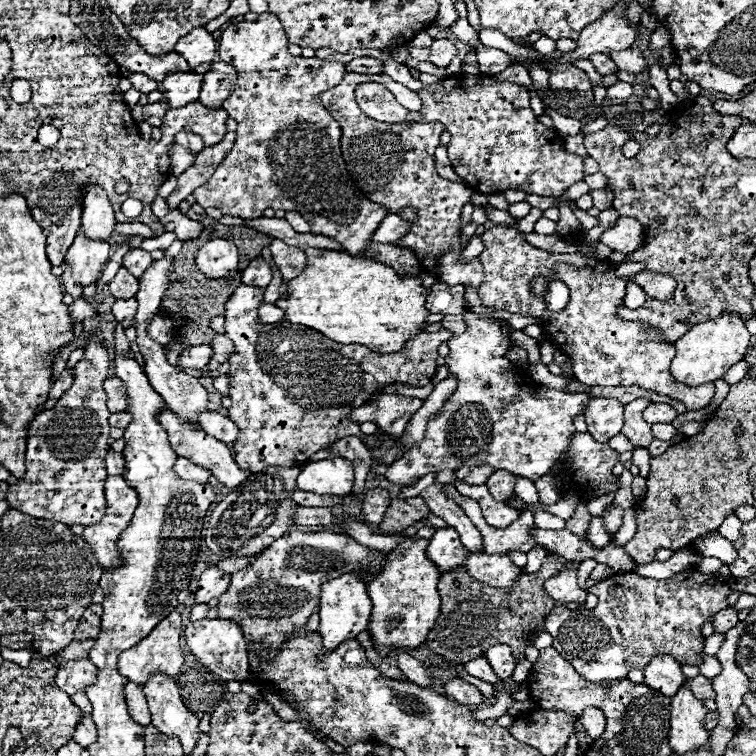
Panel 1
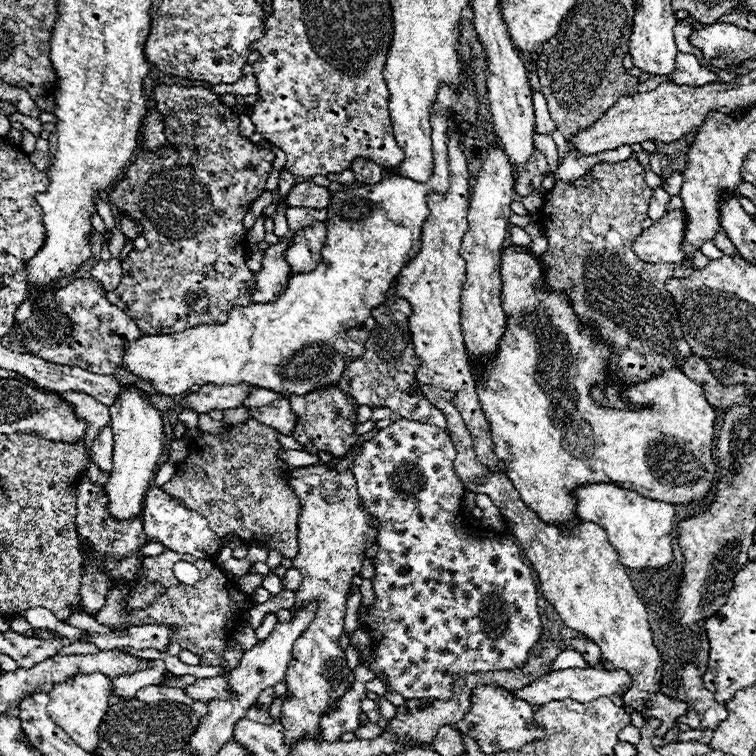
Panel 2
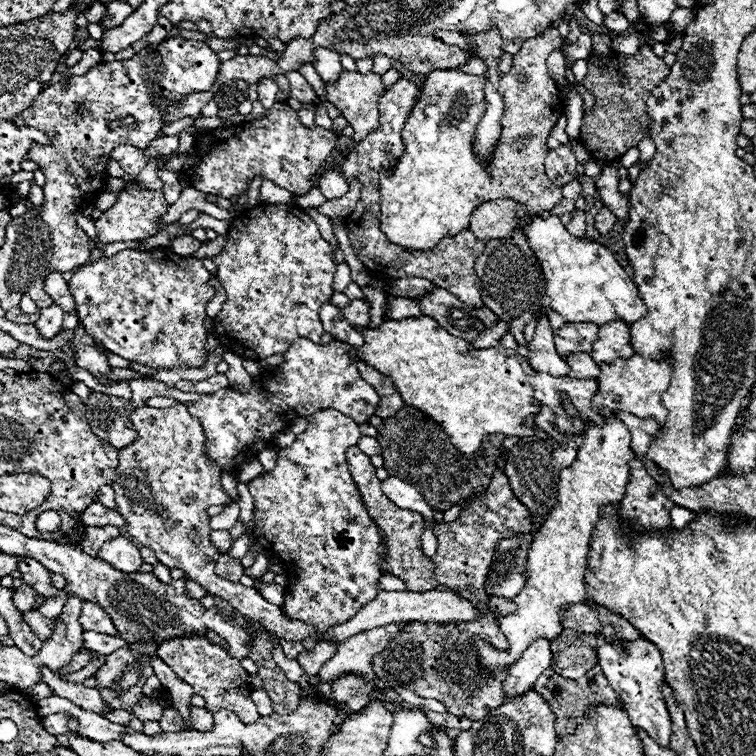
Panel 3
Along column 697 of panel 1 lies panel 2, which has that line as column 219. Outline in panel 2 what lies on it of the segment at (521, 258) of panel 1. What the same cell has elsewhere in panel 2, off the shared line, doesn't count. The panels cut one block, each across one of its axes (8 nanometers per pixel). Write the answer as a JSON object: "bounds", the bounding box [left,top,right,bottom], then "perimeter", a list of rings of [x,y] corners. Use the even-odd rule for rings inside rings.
{"bounds":[180,384,250,414],"perimeter":[[[204,384],[196,394],[188,394],[182,398],[180,406],[194,408],[198,414],[210,412],[210,410],[232,410],[240,408],[242,402],[250,396],[248,384],[238,386],[216,386],[216,384]]]}

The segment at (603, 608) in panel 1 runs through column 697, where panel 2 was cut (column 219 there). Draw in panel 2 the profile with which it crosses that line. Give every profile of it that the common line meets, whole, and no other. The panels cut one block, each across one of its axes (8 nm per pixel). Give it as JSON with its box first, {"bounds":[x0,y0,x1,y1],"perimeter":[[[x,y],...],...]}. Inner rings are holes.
{"bounds":[96,550,252,666],"perimeter":[[[164,550],[158,556],[144,558],[140,564],[140,570],[148,582],[154,582],[164,592],[158,594],[154,598],[154,602],[150,602],[148,606],[128,612],[128,610],[124,610],[124,606],[126,606],[126,596],[130,594],[130,588],[126,584],[116,584],[106,596],[106,606],[96,614],[98,624],[102,624],[102,626],[164,624],[164,626],[172,628],[174,642],[178,642],[182,648],[200,656],[202,666],[224,666],[226,660],[222,658],[222,652],[226,650],[226,642],[232,638],[232,634],[224,626],[228,620],[234,620],[236,626],[244,624],[244,616],[252,608],[250,596],[240,592],[236,582],[230,580],[228,576],[224,576],[222,570],[212,560],[202,560],[202,558],[194,558],[194,556],[178,556],[176,552],[170,552],[170,550]],[[178,560],[192,562],[200,570],[200,582],[196,586],[184,586],[174,578],[172,566]]]}

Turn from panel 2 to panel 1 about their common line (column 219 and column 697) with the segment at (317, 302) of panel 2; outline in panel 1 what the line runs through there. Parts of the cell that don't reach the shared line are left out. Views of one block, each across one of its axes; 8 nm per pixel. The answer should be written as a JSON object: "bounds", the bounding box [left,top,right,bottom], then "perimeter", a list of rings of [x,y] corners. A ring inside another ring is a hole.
{"bounds":[670,314,750,386],"perimeter":[[[722,314],[720,318],[702,322],[692,326],[682,338],[676,340],[676,356],[670,364],[672,376],[688,386],[698,386],[706,382],[714,382],[722,374],[728,372],[730,366],[740,362],[750,348],[750,332],[740,316]]]}

